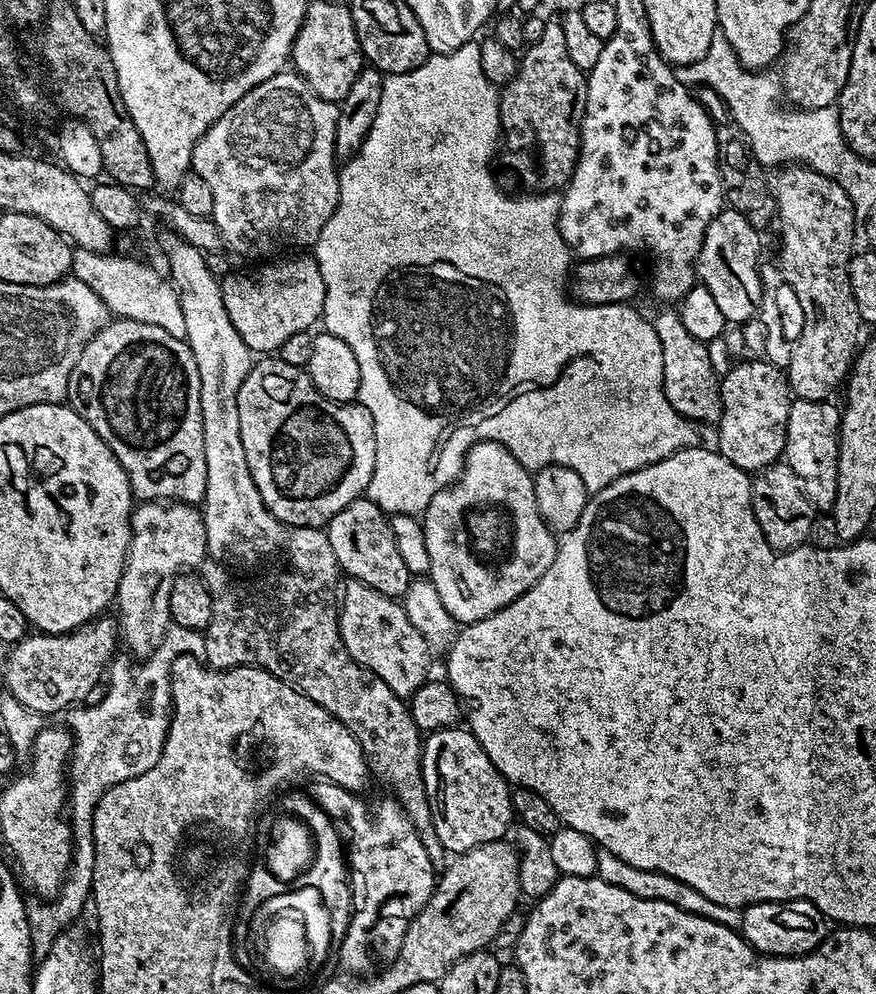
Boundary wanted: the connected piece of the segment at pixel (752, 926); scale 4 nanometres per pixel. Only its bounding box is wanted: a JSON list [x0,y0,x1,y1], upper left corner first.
[738,900,830,956]

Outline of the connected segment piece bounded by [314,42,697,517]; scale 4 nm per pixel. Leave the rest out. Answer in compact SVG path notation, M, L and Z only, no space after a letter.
M473 42L462 46L458 50L454 50L450 54L429 55L426 62L422 62L422 66L418 66L414 70L410 70L406 74L398 74L397 76L385 75L384 85L382 86L382 98L378 105L378 114L374 117L374 124L370 127L369 133L366 134L365 140L361 144L361 148L357 150L353 156L343 161L340 173L340 197L338 198L338 206L334 210L334 214L330 218L330 222L326 222L326 226L322 226L322 234L316 240L314 245L314 257L317 266L320 267L322 278L325 280L325 306L322 317L323 327L330 334L334 334L338 338L342 338L354 350L354 358L358 358L358 370L360 371L360 395L359 403L370 410L372 421L374 422L374 438L376 439L376 457L374 458L374 474L368 483L367 499L373 500L386 514L410 514L419 517L430 506L430 502L434 498L434 494L438 494L445 486L451 484L460 471L464 469L464 457L468 455L468 451L472 449L472 445L480 440L493 440L502 444L506 450L510 450L514 454L514 458L518 458L518 462L523 468L529 470L539 470L547 464L561 464L573 470L580 475L582 482L588 487L589 493L600 492L606 486L610 486L610 482L614 482L620 476L630 474L634 470L642 470L646 466L650 466L659 460L670 458L676 452L681 452L684 448L693 447L697 443L696 428L697 425L693 421L688 420L682 414L678 414L678 410L674 410L674 406L670 406L670 402L666 402L666 394L664 393L664 379L662 378L662 342L658 342L658 334L656 333L655 323L651 319L648 320L644 316L639 316L631 307L631 303L622 304L582 304L570 298L570 269L574 264L573 253L568 251L566 242L560 233L560 196L556 194L520 194L524 196L507 196L502 189L496 185L496 180L492 177L491 164L498 156L498 145L501 143L500 134L500 92L497 85L491 84L482 72L482 63L479 58L480 45Z

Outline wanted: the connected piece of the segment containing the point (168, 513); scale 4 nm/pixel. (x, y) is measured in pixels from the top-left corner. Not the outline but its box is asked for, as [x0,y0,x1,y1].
[114,502,207,658]

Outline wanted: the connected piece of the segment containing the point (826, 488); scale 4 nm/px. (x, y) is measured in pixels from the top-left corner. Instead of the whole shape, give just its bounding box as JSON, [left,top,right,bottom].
[783,399,841,514]

